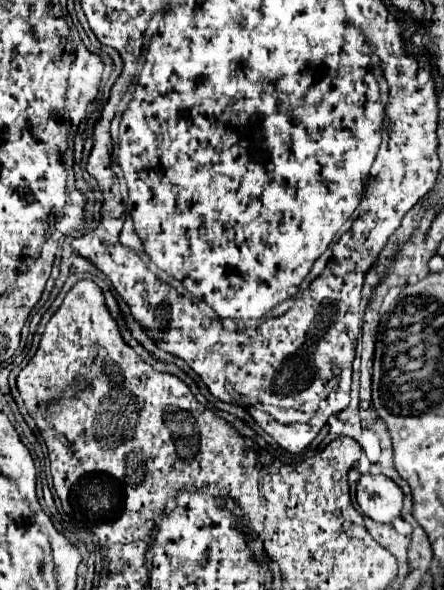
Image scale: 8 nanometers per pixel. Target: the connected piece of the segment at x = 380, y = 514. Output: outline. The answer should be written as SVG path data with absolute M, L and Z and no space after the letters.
M362 474L356 484L356 502L364 516L380 524L390 524L400 516L402 500L402 490L384 474Z

